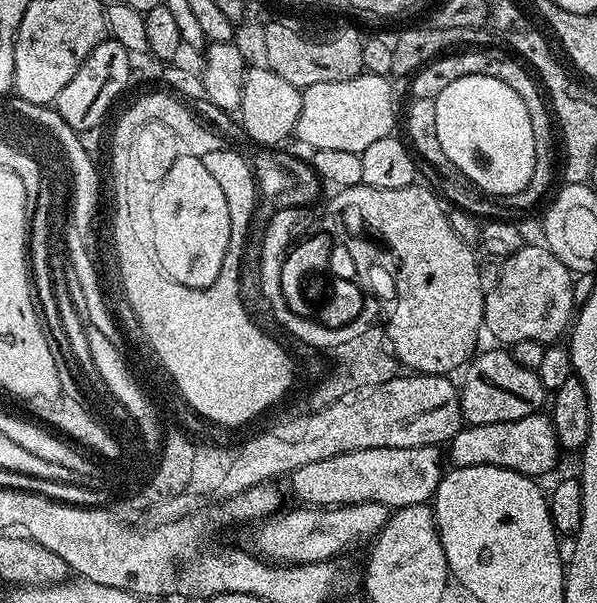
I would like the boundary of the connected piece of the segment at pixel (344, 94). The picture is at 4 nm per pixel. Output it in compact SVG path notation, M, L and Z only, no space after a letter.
M363 74L345 80L344 82L316 82L316 86L302 89L302 105L300 118L296 122L294 131L296 140L307 144L307 149L313 150L352 150L362 153L372 142L391 135L394 129L394 88L385 76Z

